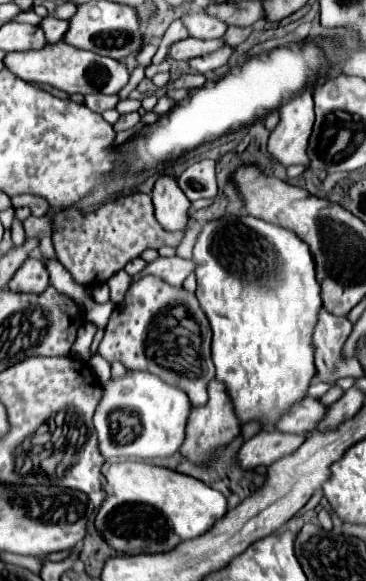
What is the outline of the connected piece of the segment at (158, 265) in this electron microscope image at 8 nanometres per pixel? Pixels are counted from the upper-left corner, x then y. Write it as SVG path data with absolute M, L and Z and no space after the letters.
M158 257L156 261L148 263L148 267L133 276L133 282L138 281L144 277L144 275L156 275L156 277L162 277L166 283L174 285L174 287L180 287L184 283L184 279L196 269L196 263L190 259L180 259L180 257Z

